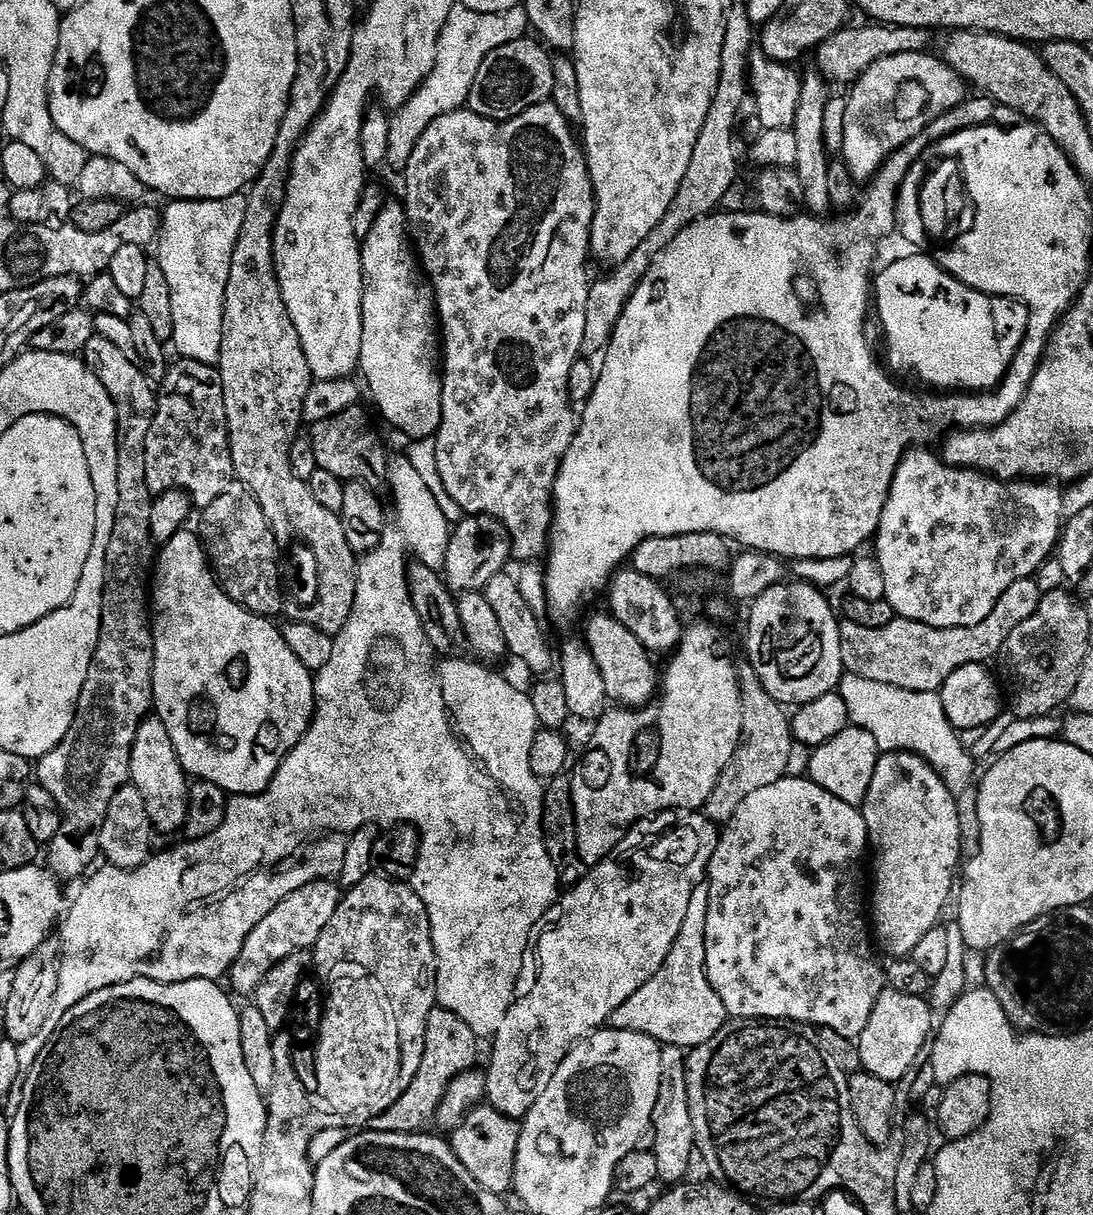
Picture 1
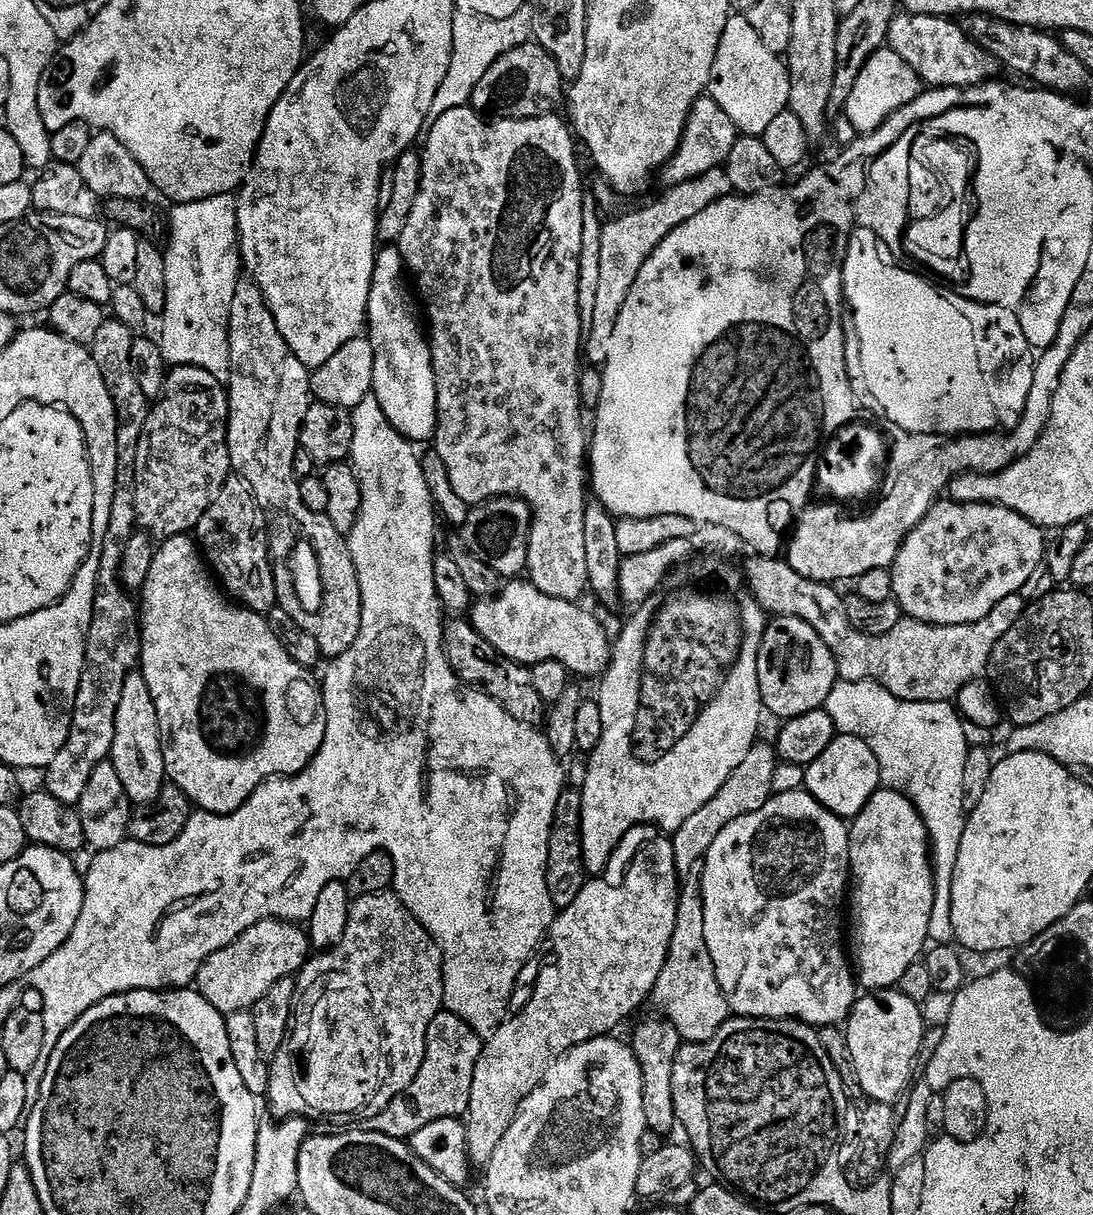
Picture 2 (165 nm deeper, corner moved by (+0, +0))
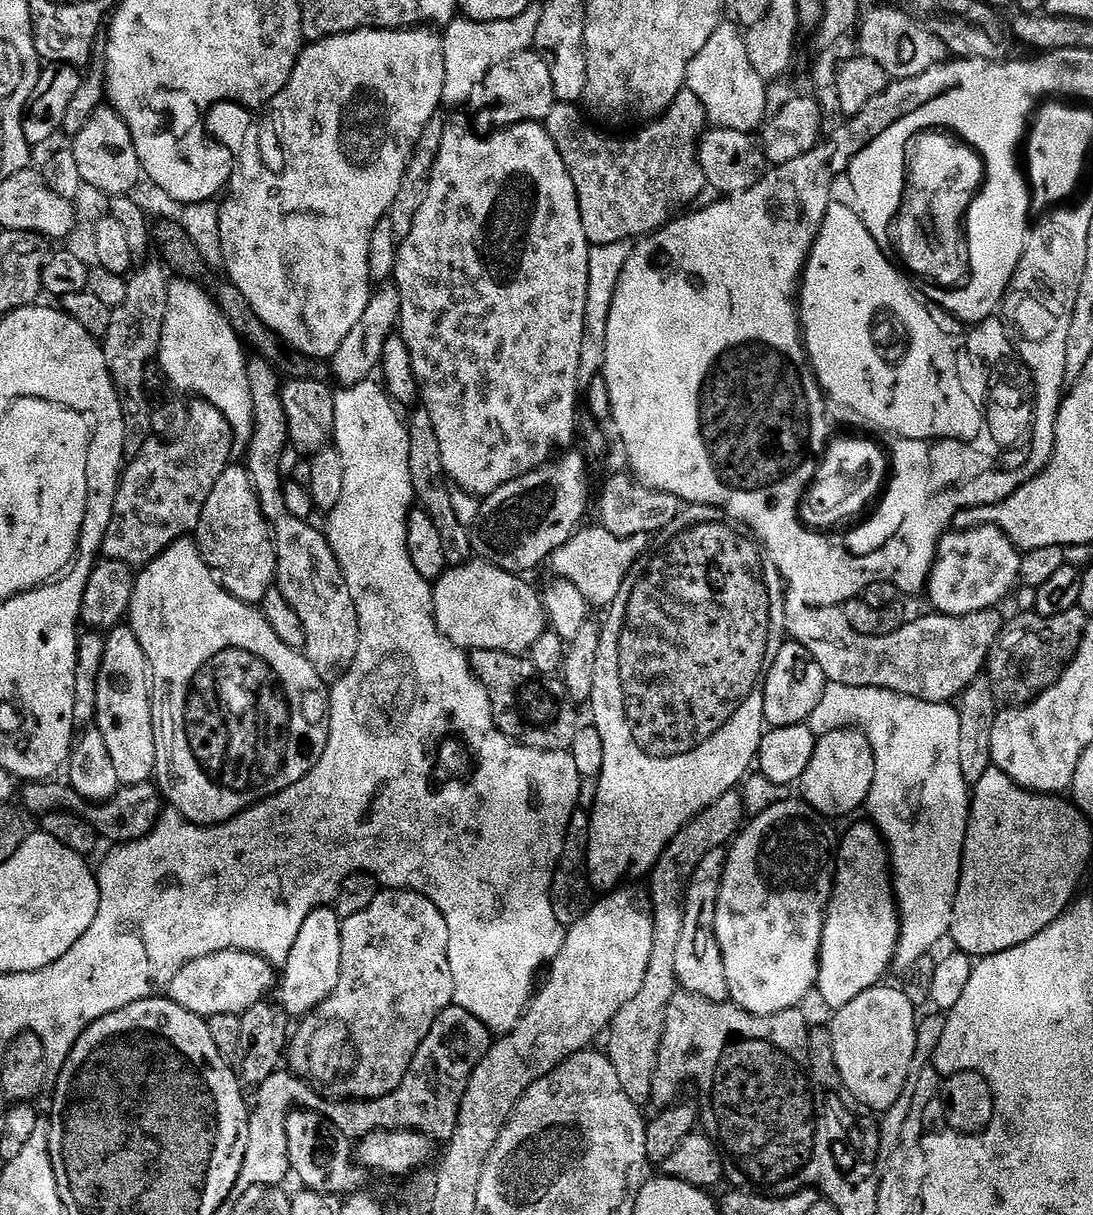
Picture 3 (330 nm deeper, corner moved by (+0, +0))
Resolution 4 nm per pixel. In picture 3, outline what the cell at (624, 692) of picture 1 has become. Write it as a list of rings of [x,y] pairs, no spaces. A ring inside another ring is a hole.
[[[473,558],[467,564],[449,567],[431,589],[436,625],[454,646],[465,650],[498,650],[499,652],[527,653],[542,638],[549,627],[541,593],[527,584],[523,575],[507,572],[485,560]]]

